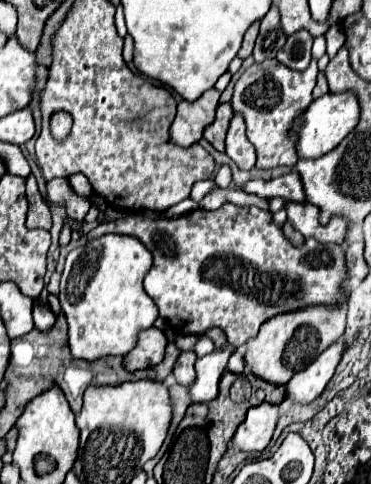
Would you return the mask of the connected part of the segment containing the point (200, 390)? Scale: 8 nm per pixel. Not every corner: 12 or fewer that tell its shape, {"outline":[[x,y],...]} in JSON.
{"outline":[[233,348],[197,358],[191,402],[211,402],[218,394]]}

